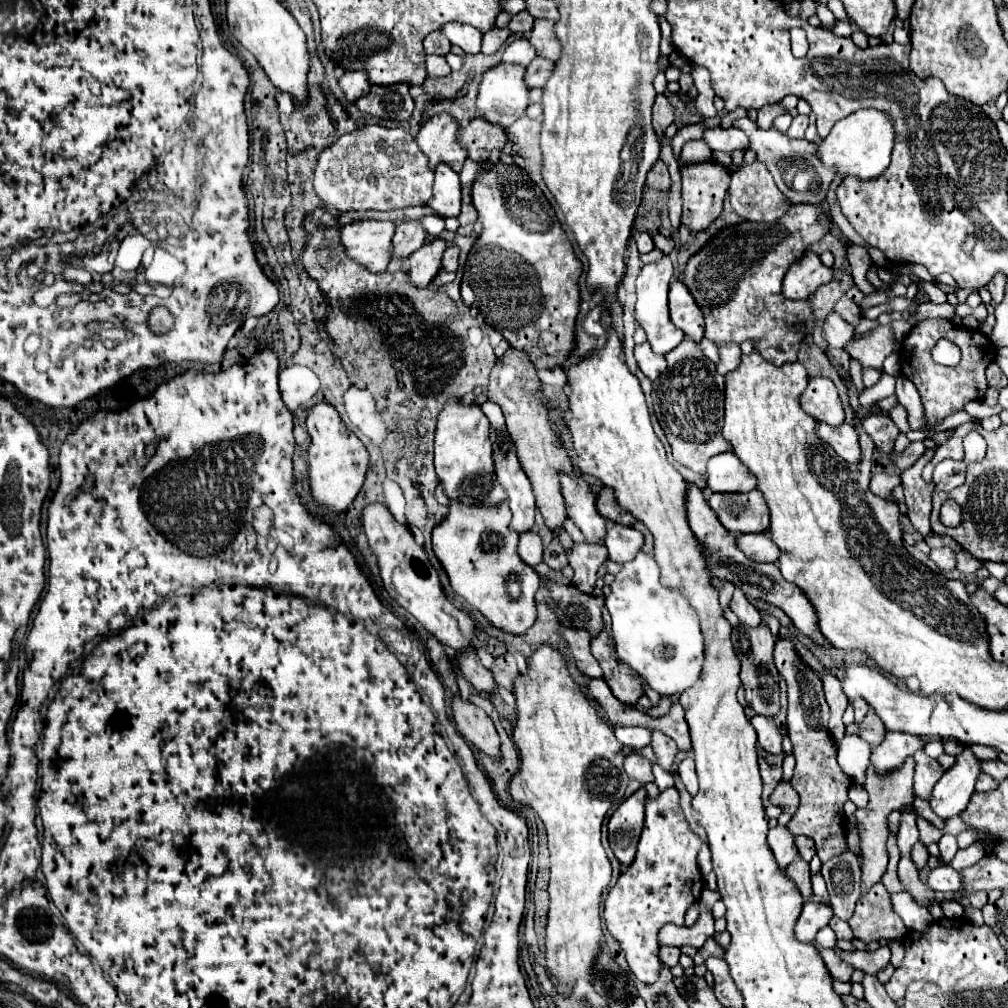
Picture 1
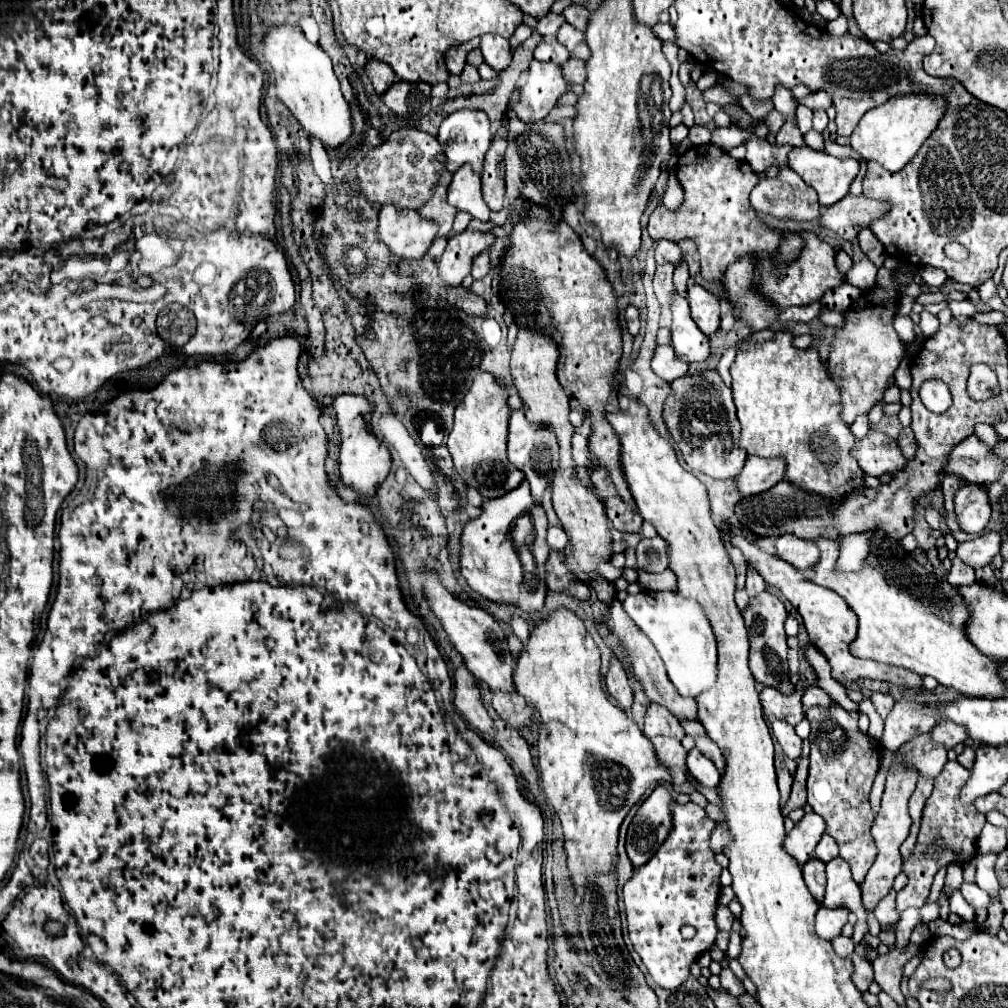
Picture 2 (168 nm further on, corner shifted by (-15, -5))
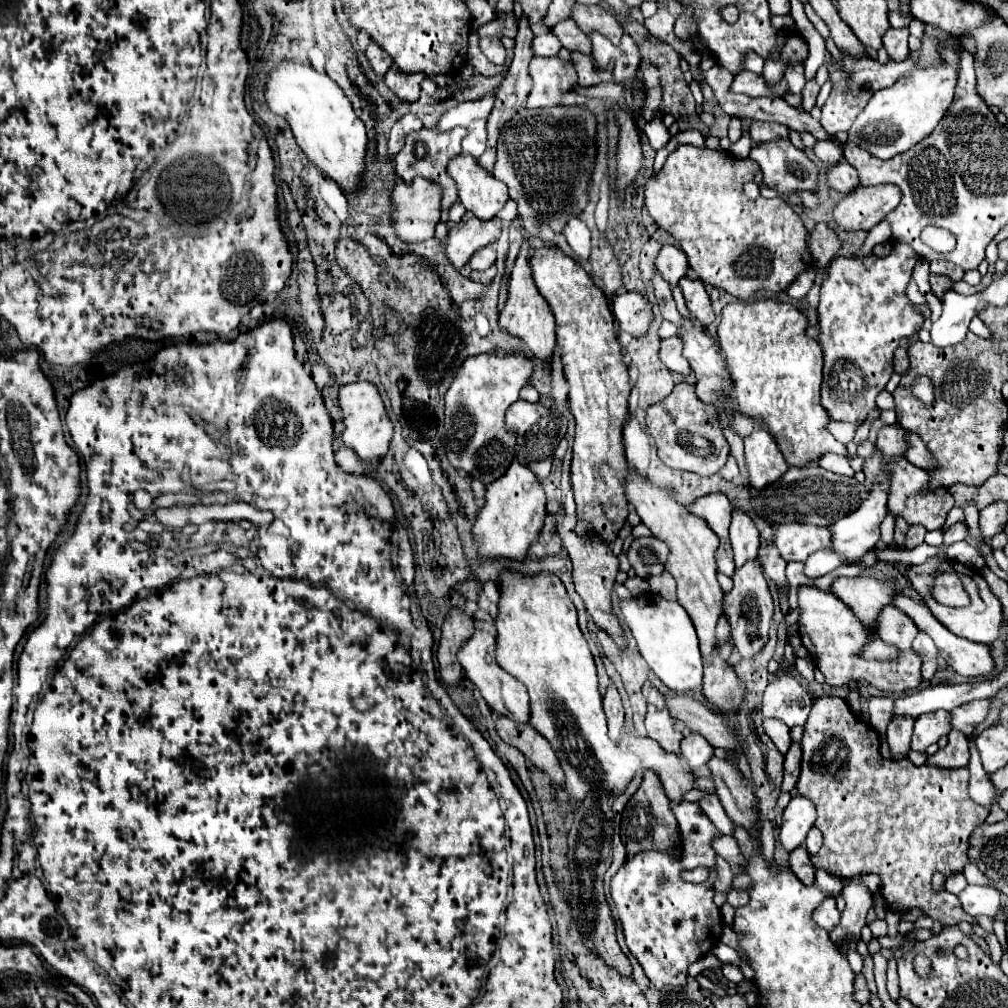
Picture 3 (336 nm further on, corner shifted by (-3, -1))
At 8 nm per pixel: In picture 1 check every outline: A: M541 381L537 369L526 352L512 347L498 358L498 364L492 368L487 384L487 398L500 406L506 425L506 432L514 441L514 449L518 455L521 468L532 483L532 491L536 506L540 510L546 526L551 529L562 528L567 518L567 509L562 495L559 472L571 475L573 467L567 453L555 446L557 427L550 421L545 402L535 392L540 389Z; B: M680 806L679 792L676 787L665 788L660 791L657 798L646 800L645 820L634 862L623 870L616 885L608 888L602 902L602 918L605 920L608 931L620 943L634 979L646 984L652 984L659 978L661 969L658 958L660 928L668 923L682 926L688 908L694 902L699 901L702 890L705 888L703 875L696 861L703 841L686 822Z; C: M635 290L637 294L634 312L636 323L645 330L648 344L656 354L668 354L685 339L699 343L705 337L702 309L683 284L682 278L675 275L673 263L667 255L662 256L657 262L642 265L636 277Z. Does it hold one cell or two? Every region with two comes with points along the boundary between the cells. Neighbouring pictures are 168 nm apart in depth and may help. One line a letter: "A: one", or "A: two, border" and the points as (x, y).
A: one
B: one
C: two, border (675, 275), (670, 280), (668, 286), (668, 314), (669, 319), (683, 333), (685, 338)

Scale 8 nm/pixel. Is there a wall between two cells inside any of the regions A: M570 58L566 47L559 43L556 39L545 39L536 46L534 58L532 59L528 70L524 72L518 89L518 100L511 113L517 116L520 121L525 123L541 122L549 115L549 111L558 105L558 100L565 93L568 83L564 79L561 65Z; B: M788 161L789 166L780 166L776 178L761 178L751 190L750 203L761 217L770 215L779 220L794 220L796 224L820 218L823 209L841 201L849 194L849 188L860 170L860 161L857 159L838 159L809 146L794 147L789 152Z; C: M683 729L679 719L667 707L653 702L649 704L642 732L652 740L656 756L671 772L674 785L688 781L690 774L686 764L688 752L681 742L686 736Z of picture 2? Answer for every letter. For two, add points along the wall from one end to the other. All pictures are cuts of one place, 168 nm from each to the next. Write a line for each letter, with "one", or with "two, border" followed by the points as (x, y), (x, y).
A: two, border (534, 58), (555, 62), (560, 66)
B: two, border (788, 167), (796, 172), (814, 190), (817, 200), (823, 208)
C: two, border (651, 739), (655, 735), (664, 735), (680, 740)

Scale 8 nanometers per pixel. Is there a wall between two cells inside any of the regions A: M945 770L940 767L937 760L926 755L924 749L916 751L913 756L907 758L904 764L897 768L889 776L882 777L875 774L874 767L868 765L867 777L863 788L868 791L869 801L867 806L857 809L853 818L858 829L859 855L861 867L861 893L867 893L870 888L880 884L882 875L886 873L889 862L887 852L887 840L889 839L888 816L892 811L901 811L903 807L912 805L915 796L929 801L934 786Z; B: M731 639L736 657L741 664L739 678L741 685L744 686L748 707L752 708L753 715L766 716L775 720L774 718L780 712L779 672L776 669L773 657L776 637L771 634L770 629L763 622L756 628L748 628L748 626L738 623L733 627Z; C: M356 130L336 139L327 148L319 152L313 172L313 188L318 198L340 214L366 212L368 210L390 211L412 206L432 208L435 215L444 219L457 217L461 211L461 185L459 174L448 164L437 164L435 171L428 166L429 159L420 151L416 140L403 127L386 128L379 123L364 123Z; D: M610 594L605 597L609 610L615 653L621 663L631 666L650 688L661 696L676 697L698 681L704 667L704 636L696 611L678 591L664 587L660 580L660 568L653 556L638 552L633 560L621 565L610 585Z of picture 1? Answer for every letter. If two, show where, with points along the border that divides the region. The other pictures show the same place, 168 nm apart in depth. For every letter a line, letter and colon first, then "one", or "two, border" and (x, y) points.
A: two, border (913, 756), (912, 791), (915, 795)
B: one
C: two, border (435, 171), (432, 193), (427, 203)
D: one

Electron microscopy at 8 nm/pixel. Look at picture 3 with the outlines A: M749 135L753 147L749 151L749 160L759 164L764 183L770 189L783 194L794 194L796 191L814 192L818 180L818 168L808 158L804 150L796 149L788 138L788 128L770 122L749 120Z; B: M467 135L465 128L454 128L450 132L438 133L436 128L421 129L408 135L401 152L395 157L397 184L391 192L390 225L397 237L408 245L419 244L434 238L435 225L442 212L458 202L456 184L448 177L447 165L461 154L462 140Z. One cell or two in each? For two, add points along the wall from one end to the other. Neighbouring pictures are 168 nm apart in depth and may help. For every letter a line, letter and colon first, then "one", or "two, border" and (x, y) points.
A: two, border (787, 138), (778, 137), (753, 144)
B: two, border (399, 181), (408, 184), (418, 176), (431, 181), (440, 192), (439, 210), (441, 212)

